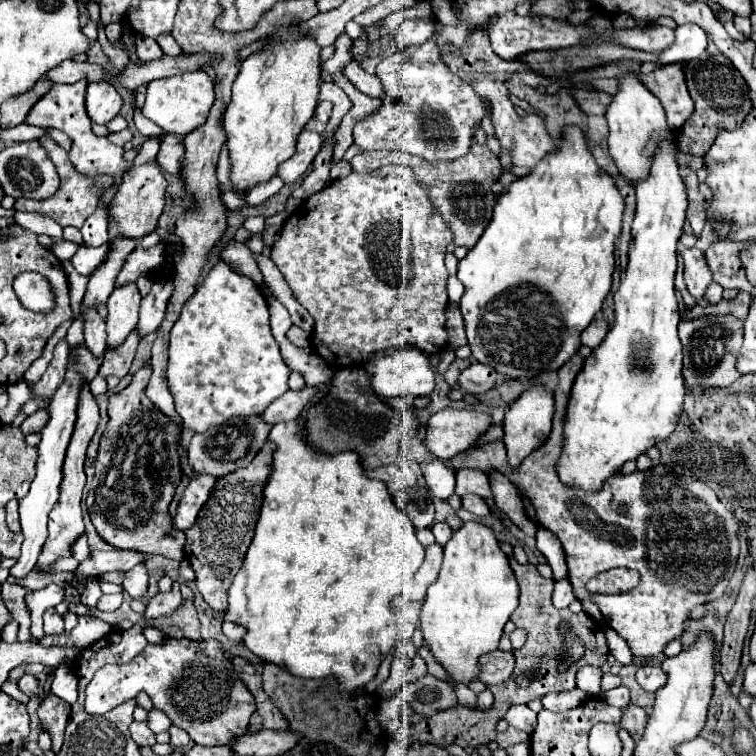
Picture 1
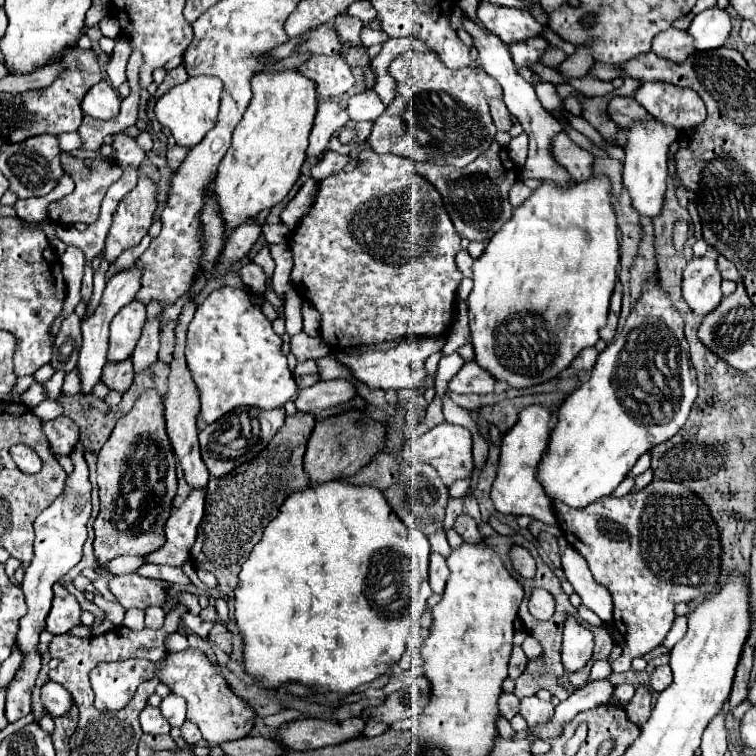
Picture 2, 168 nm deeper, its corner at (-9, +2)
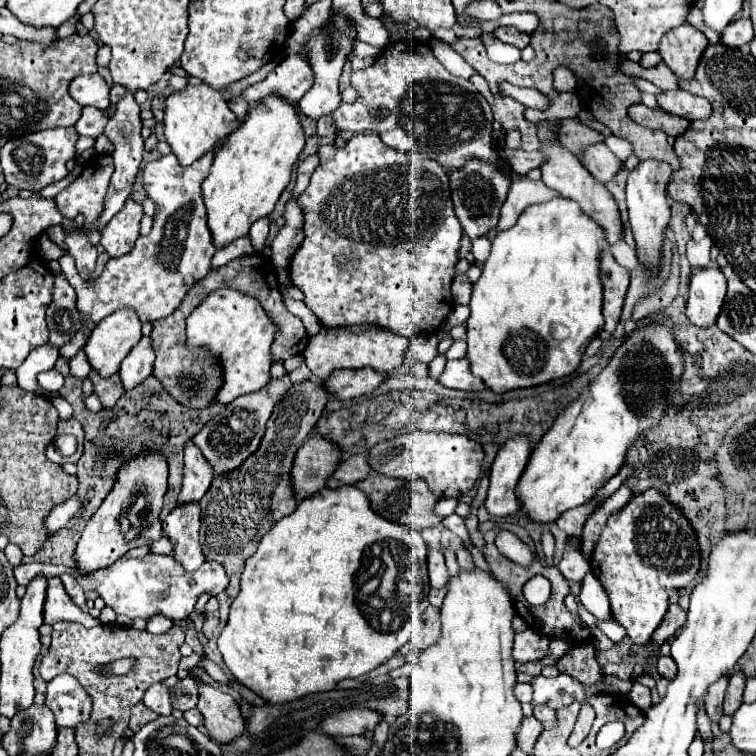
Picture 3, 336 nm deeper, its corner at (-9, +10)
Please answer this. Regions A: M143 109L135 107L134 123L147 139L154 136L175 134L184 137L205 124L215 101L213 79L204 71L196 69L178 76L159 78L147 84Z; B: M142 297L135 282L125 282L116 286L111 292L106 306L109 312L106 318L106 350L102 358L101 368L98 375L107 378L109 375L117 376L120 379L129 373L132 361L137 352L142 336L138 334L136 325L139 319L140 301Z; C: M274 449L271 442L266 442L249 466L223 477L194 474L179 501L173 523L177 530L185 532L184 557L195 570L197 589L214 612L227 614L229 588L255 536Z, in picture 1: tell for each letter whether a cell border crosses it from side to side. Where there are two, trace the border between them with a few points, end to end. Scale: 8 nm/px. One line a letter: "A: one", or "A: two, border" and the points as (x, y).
A: two, border (141, 109), (148, 118), (166, 133)
B: two, border (135, 328), (119, 345), (106, 348)
C: two, border (218, 478), (208, 499), (198, 511), (194, 523), (183, 531)

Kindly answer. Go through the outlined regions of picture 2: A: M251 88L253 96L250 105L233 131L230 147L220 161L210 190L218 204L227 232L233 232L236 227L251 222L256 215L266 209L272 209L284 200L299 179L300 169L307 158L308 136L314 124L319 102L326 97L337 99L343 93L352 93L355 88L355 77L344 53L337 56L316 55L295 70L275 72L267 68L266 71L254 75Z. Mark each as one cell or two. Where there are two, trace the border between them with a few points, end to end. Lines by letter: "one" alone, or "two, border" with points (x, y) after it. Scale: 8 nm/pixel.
A: two, border (295, 70), (313, 82), (316, 97), (320, 100)

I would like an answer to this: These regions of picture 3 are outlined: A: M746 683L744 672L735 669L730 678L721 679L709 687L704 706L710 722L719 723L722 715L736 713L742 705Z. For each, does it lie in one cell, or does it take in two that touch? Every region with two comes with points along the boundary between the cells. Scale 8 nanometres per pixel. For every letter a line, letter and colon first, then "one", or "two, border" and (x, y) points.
A: two, border (729, 678), (722, 703), (722, 711), (724, 713)

